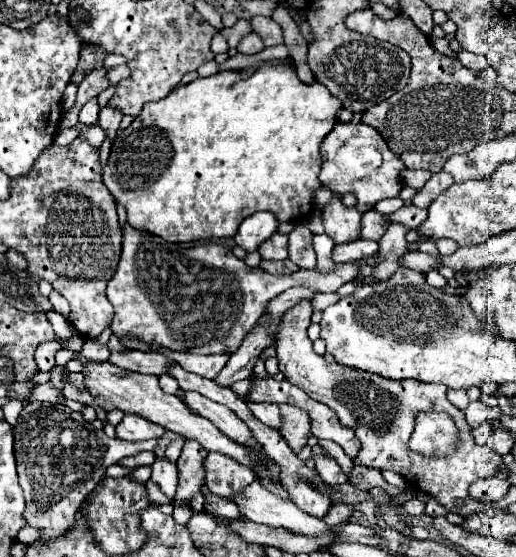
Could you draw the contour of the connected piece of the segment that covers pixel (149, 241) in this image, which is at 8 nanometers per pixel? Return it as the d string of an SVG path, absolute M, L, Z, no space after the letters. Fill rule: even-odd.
M125 227L123 231L123 253L117 267L117 273L107 283L107 297L111 305L115 307L115 315L111 321L111 329L117 337L123 337L127 333L133 333L137 339L145 343L159 343L161 347L173 349L173 351L189 351L197 355L211 355L211 353L233 353L237 347L241 347L245 335L255 327L257 319L261 317L265 305L277 297L279 293L287 291L289 287L309 287L315 293L333 293L341 285L353 281L359 275L361 265L377 265L379 255L341 263L335 265L331 271L321 273L319 269L299 269L293 275L269 275L261 267L247 267L241 259L237 259L229 249L207 243L197 247L183 247L177 243L167 243L159 239L157 235L151 235L147 231L137 231L133 227Z

